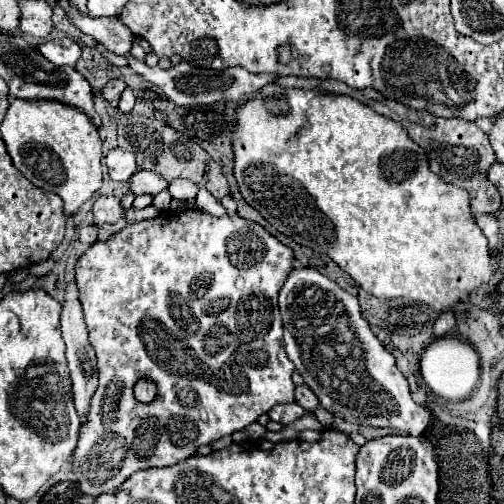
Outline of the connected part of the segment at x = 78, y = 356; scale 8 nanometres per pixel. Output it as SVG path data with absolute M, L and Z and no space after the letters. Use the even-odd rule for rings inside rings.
M70 281L68 287L66 287L62 315L60 315L60 329L62 329L62 339L66 343L66 359L68 359L70 379L72 379L74 405L76 405L76 411L78 411L82 423L86 423L86 409L88 409L90 397L94 395L94 389L98 385L98 367L96 367L94 349L88 341L88 329L86 329L86 323L84 323L84 313L82 313L82 303L80 303L80 293L78 293L78 287L76 287L76 281Z

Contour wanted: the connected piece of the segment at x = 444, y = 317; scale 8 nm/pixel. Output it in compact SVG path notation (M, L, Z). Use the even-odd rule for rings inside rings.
M452 311L442 313L442 315L436 319L436 323L434 323L434 333L436 333L436 337L446 335L448 331L454 327L454 323L456 323L456 319L454 319L454 313L452 313Z

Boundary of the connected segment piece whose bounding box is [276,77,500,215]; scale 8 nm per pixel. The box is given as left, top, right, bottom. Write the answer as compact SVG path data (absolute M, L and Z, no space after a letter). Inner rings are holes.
M282 77L276 83L284 85L284 87L312 87L312 89L322 89L322 91L330 91L330 93L340 93L340 95L348 95L354 97L362 103L368 103L374 111L378 111L380 115L386 115L394 121L398 121L410 135L412 141L416 141L428 155L428 163L430 163L430 171L434 171L438 177L442 177L446 183L464 187L470 193L470 207L474 215L482 215L482 213L496 213L500 209L500 193L498 189L486 179L486 169L496 161L494 149L488 141L488 135L476 127L476 123L466 121L466 119L444 119L444 117L434 117L432 113L426 111L416 111L410 109L402 103L396 103L394 99L386 99L382 93L372 89L372 99L370 93L360 91L360 89L352 89L348 85L344 85L342 81L336 79L306 79L306 77Z

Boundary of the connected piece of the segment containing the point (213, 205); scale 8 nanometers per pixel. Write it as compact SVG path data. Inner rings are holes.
M200 189L198 197L196 197L196 207L198 207L200 211L210 213L210 215L216 215L216 217L222 217L222 215L226 213L226 209L222 207L222 203L216 201L216 199L212 197L212 193L206 191L206 189Z

